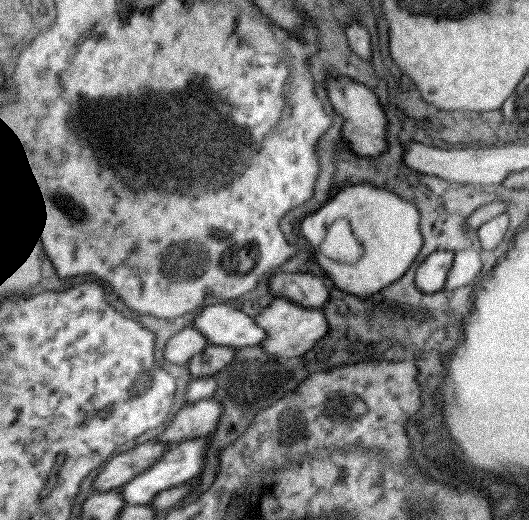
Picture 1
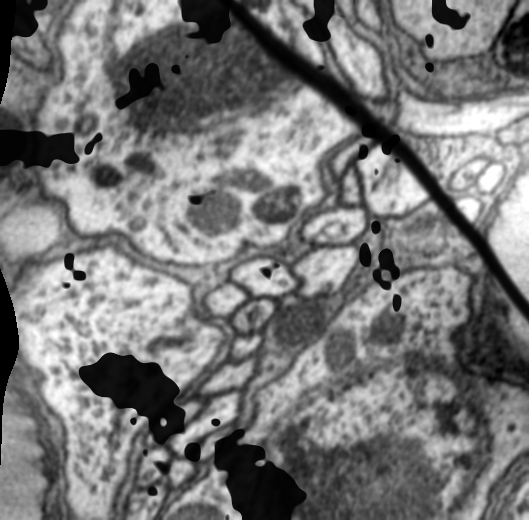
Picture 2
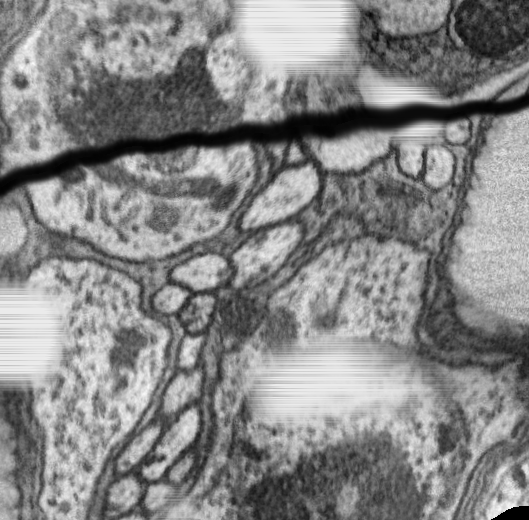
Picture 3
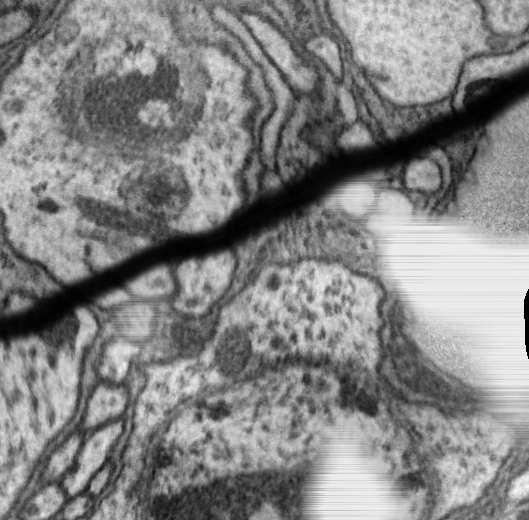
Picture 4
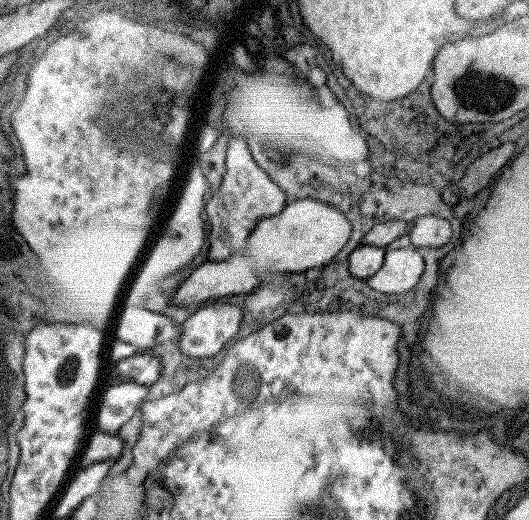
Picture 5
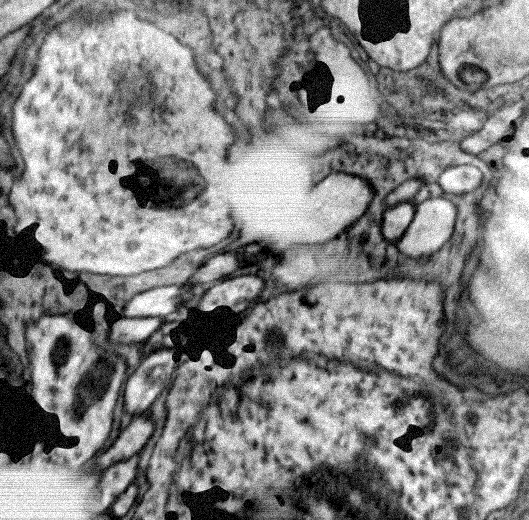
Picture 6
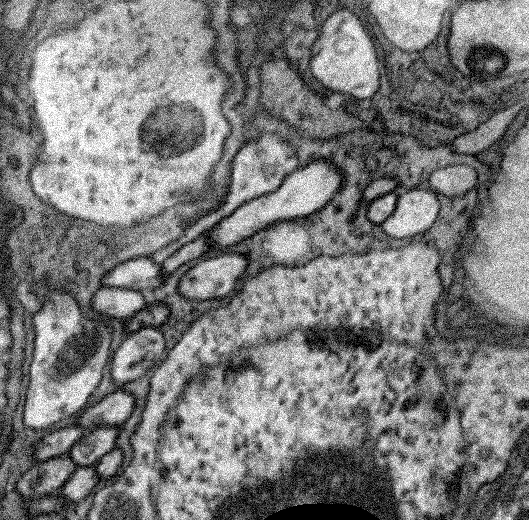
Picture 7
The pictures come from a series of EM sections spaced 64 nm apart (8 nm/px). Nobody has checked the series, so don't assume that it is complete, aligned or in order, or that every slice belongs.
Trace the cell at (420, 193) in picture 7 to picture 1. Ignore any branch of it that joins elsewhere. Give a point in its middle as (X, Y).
(465, 266)

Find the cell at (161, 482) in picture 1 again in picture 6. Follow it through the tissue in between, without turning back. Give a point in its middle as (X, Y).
(116, 480)

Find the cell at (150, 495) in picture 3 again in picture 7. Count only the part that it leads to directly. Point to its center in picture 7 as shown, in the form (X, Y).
(78, 487)

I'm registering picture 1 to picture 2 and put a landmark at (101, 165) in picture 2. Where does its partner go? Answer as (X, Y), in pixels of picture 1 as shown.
(76, 202)

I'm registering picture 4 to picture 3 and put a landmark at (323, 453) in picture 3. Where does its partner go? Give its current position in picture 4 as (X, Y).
(248, 473)

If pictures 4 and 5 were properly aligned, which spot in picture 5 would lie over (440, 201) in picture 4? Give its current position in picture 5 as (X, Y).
(448, 249)

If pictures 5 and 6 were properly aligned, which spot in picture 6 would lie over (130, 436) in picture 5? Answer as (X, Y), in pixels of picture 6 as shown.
(169, 405)

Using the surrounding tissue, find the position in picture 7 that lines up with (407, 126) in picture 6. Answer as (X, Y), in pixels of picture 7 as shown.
(410, 111)

